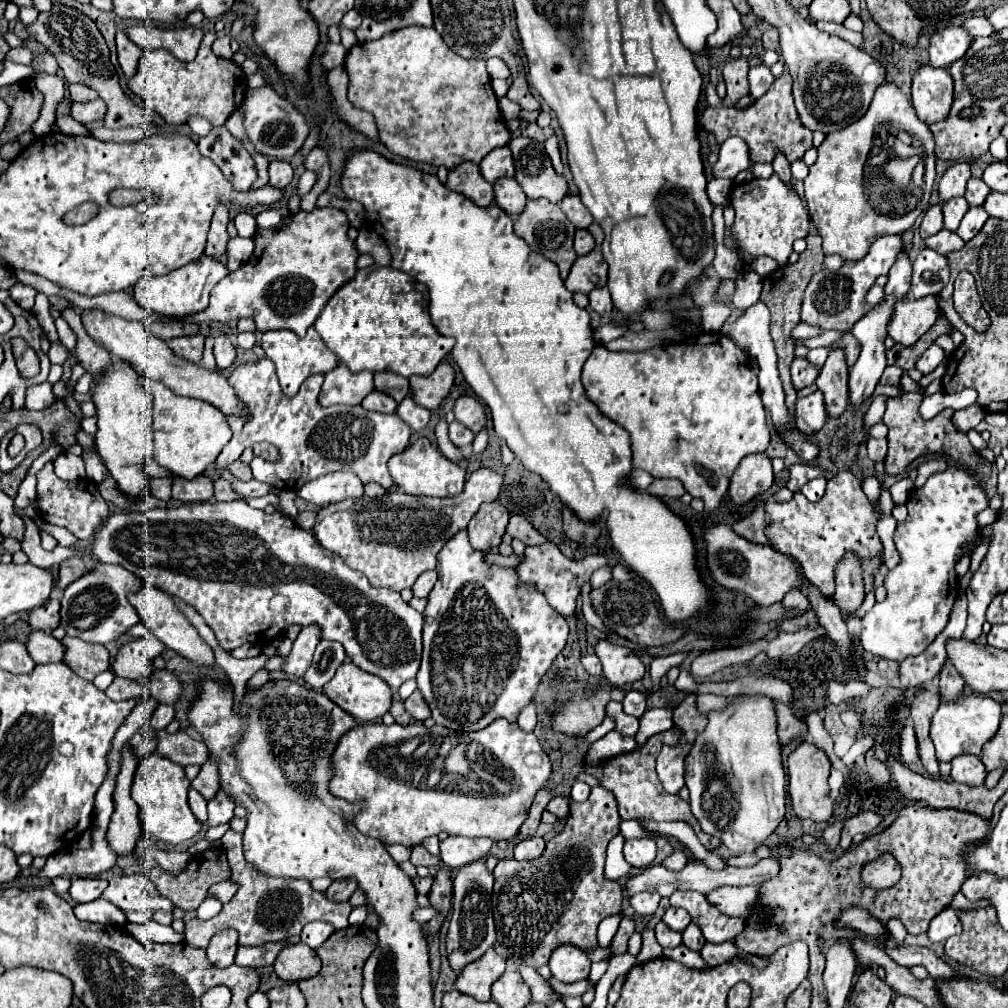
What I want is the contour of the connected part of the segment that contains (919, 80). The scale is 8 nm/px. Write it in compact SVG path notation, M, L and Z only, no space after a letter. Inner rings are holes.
M924 65L912 77L914 111L926 125L946 119L952 99L954 83L946 69Z

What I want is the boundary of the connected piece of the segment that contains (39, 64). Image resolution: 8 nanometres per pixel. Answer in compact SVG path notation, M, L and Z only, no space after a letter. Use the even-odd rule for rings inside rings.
M50 53L44 55L42 59L36 59L36 55L34 55L32 65L36 65L36 69L44 71L44 73L58 73L58 63L56 63L56 59Z

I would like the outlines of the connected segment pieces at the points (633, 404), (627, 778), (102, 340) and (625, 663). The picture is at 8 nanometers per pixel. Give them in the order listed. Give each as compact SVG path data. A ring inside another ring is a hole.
M702 333L692 341L654 347L642 353L618 353L596 345L584 363L582 385L588 399L630 433L634 467L654 477L680 479L692 497L704 499L706 511L720 505L738 463L750 453L764 453L770 443L770 427L766 427L758 377L748 365L748 355L722 333Z
M672 727L668 731L662 731L662 733L656 733L652 735L646 745L630 751L630 753L624 753L624 755L616 755L612 759L606 759L604 763L596 763L592 767L588 767L588 763L582 761L582 769L586 773L592 773L600 785L608 791L614 793L616 801L618 801L618 811L620 811L620 819L652 819L652 821L686 821L694 827L698 839L702 841L702 845L706 849L714 849L720 845L720 841L712 835L706 835L700 827L700 823L696 821L696 817L692 815L690 811L690 805L686 801L682 801L680 797L676 795L668 795L662 791L660 783L656 781L656 771L654 771L654 761L662 749L662 745L678 745L682 739L682 731L678 727Z
M98 309L84 311L82 323L84 323L88 335L96 343L104 345L112 353L114 359L128 363L138 375L148 377L148 379L156 379L156 381L164 381L164 385L168 385L176 395L204 399L208 403L212 403L214 407L222 409L224 415L238 415L238 413L244 415L244 409L242 409L240 401L236 399L234 389L228 385L228 381L220 373L208 371L202 365L196 365L192 361L186 361L186 359L174 355L174 351L168 347L168 343L158 339L156 335L152 335L142 323L126 321L122 317L108 315L108 313L98 311ZM204 371L206 371L206 381L204 381Z
M600 639L596 645L596 655L604 667L604 679L614 687L640 681L646 673L644 663L640 661L638 655L612 641Z

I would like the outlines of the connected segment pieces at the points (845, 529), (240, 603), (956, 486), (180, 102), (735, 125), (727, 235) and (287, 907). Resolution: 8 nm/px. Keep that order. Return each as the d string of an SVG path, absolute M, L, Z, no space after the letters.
M850 471L838 473L828 479L826 493L820 501L812 503L802 493L796 493L786 503L766 503L768 529L766 537L772 539L774 549L792 555L804 569L806 577L826 595L834 595L834 571L846 553L856 553L862 561L882 555L884 547L876 535L876 507L868 503L858 477Z
M230 501L230 503L186 503L186 505L180 505L176 509L152 509L152 511L146 511L146 513L136 513L136 511L126 511L126 513L116 513L112 517L106 519L106 523L102 525L102 529L96 533L96 539L92 543L92 551L96 555L98 561L102 563L116 563L116 565L122 565L124 569L132 571L136 577L140 577L144 583L150 583L150 585L156 585L158 589L166 591L166 593L172 593L180 599L184 599L186 603L190 603L202 617L204 621L212 627L212 631L216 633L216 639L220 643L222 649L226 651L232 651L244 643L266 643L266 641L272 641L276 635L280 635L282 631L286 631L288 625L310 625L310 623L318 623L320 629L322 629L322 639L330 639L330 641L340 641L346 649L346 655L352 659L352 663L372 675L378 675L380 679L384 679L394 691L408 679L412 679L416 673L418 673L418 667L420 667L420 657L422 657L422 623L424 623L424 615L418 613L416 609L412 609L406 601L402 601L400 593L392 591L392 589L376 589L368 583L368 579L358 573L358 571L352 571L350 567L346 567L342 563L342 559L320 547L318 541L314 539L314 535L310 531L304 531L300 527L294 527L296 523L288 517L284 517L282 513L274 511L272 515L260 511L260 509L252 509L248 503L244 501Z
M948 467L942 473L934 473L922 487L914 489L910 493L906 507L908 507L908 519L900 523L894 533L894 543L900 553L900 563L892 571L888 571L884 579L884 587L888 591L886 601L876 603L862 617L862 635L860 635L860 643L868 653L892 661L902 661L906 657L920 655L936 639L936 635L944 631L948 623L948 615L956 601L958 579L956 579L954 563L960 557L960 547L974 537L978 529L976 513L988 507L988 499L982 485L970 475L970 471Z
M206 33L200 51L194 61L180 61L170 51L143 51L138 73L128 81L132 93L142 97L144 105L160 113L170 125L184 125L190 117L204 117L214 127L224 125L232 111L236 111L246 95L246 75L242 69L230 61L220 59L212 53L212 43L216 35Z
M784 73L782 77L776 77L768 93L756 103L752 103L750 109L744 109L744 111L734 109L734 107L704 109L704 113L700 115L700 125L706 131L714 133L718 143L724 143L730 135L742 137L750 147L752 163L756 161L772 163L776 151L782 151L792 163L796 159L802 159L804 151L812 147L812 131L808 131L808 127L804 127L804 123L800 123L800 119L796 117L796 107L792 103L792 77L788 73Z
M774 173L768 179L750 179L746 183L734 185L730 193L730 203L736 209L736 219L732 227L724 231L724 243L732 249L742 249L752 257L768 255L780 267L788 265L788 257L794 251L792 243L806 237L810 231L810 215L796 189L786 185Z
M228 829L222 837L222 845L230 863L230 881L238 885L236 895L222 907L222 911L208 919L188 919L186 921L186 931L184 931L184 941L196 949L206 949L210 939L226 929L238 931L238 945L264 945L270 941L284 941L292 935L300 935L302 927L310 921L326 921L332 923L334 929L344 929L348 927L348 915L352 911L350 903L332 903L326 899L324 893L318 893L310 887L310 881L304 879L276 879L276 877L266 877L260 871L256 871L250 863L244 861L242 855L242 835L234 833Z

